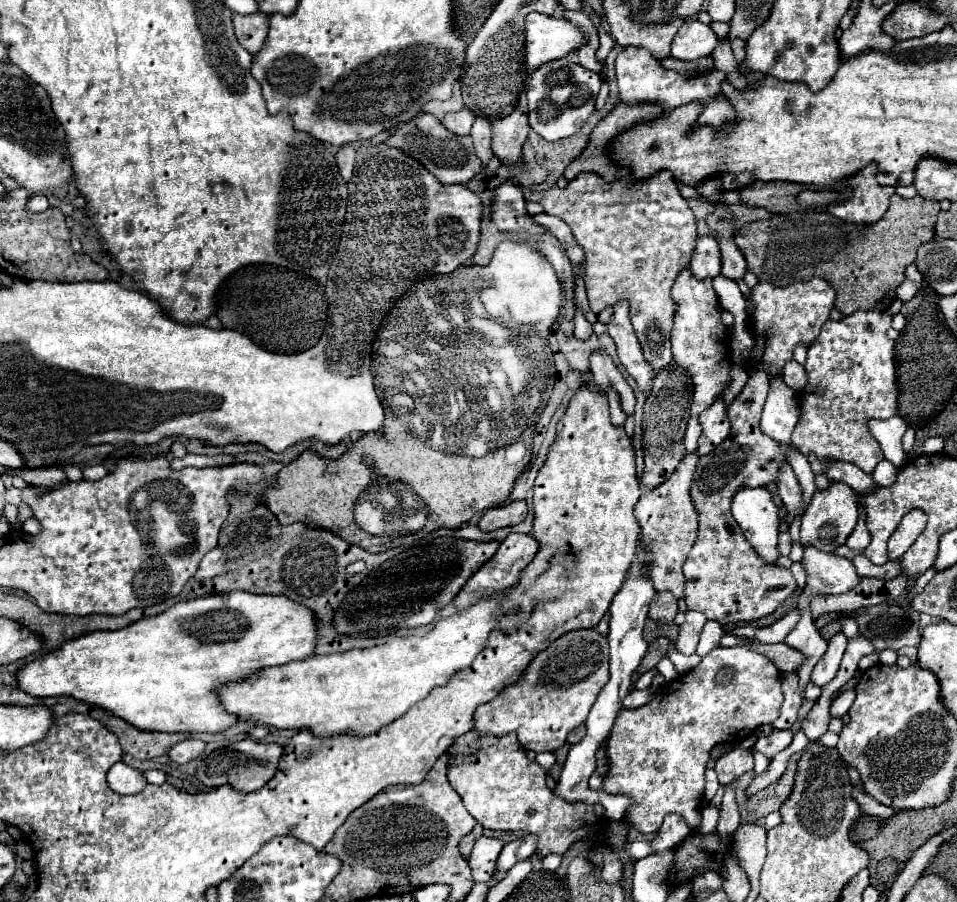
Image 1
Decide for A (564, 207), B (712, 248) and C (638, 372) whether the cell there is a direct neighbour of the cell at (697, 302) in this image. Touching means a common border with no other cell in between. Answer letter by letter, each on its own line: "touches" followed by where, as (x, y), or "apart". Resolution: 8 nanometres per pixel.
A: touches (675, 312)
B: touches (698, 277)
C: apart

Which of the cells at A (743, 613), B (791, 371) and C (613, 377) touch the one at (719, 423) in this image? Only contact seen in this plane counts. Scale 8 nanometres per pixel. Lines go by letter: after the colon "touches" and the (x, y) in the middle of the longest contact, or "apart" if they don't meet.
A: touches (724, 438)
B: apart
C: apart

